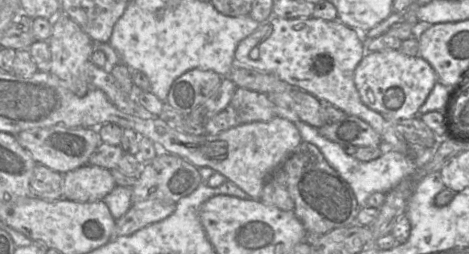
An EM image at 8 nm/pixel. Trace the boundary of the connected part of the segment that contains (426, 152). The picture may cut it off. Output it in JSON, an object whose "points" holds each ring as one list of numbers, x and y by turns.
{"points":[[275,105,275,115,292,122,298,129,302,141,312,143,319,148,327,162,350,184,360,207,367,207,365,206,365,202,372,193,382,192,386,194,395,188,403,178,411,175,417,168,429,162,436,150,436,146,423,147,410,145,411,156,389,150,382,153,377,159,360,161,355,156,346,154,340,144,322,137,318,133,317,128,301,121,291,110]]}

